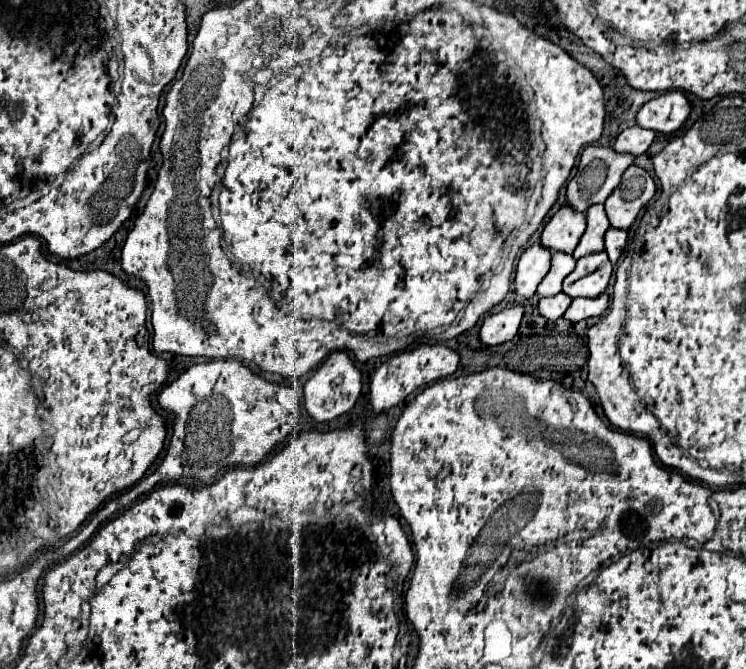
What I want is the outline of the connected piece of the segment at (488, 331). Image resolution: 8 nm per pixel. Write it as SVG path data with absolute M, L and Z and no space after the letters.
M520 305L504 309L496 315L488 315L480 327L480 341L488 347L512 341L522 321L522 315L524 315L524 309Z

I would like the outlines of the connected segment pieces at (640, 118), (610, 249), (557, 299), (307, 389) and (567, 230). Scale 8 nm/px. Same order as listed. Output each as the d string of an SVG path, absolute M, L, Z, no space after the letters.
M668 91L642 105L636 113L636 125L658 133L674 133L690 115L690 103L680 91Z
M610 227L610 229L606 231L606 235L604 235L604 245L606 245L606 253L608 253L608 257L610 257L612 263L618 261L620 253L622 253L622 249L624 249L624 245L626 245L626 239L628 239L628 233L622 231L622 229Z
M558 293L558 295L554 295L554 297L544 297L544 299L540 299L540 303L538 303L538 311L540 311L540 315L544 317L544 319L548 319L548 321L556 321L558 317L562 317L564 315L564 311L568 309L568 305L570 305L570 297L568 295L564 295L564 293Z
M332 353L326 361L322 361L322 365L312 373L312 377L304 385L304 407L308 415L318 423L324 423L350 411L362 389L360 379L360 371L354 367L346 353Z
M564 205L544 227L540 243L552 253L562 251L562 253L572 253L580 241L580 235L584 233L586 221L584 213L572 211L568 205Z

